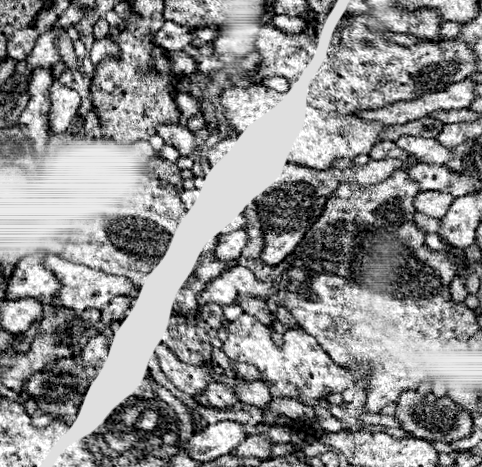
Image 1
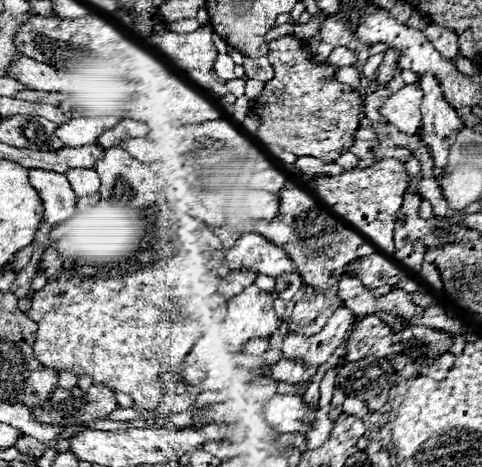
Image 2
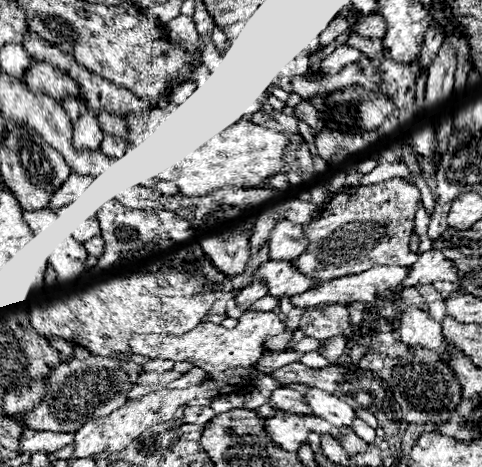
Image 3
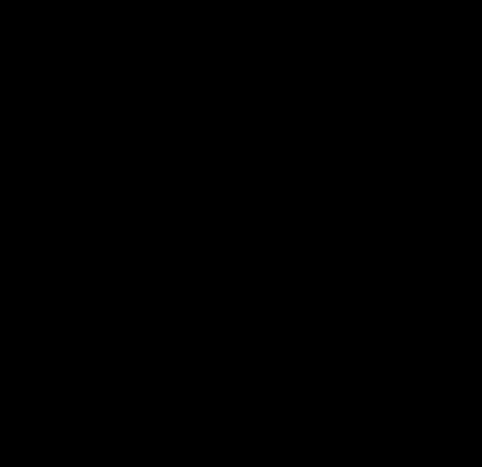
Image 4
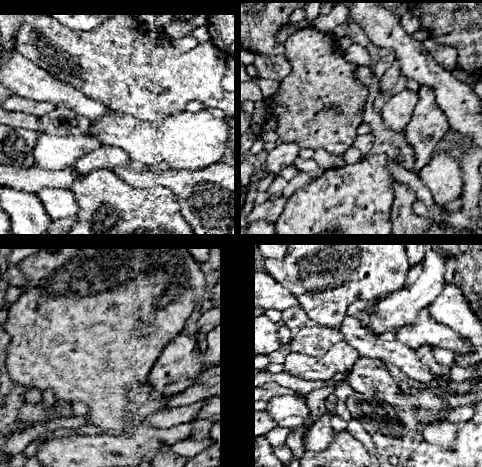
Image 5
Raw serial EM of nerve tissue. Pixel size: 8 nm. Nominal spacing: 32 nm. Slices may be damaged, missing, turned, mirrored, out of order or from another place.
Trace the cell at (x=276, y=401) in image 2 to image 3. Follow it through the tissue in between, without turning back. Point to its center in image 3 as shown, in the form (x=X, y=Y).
(x=325, y=405)

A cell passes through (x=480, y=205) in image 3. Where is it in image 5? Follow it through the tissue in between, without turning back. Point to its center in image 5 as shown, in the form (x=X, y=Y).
(x=443, y=173)

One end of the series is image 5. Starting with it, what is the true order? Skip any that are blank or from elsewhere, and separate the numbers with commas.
5, 2, 1, 3

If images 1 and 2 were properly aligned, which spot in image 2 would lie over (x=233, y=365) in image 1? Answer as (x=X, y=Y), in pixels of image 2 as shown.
(x=276, y=338)

